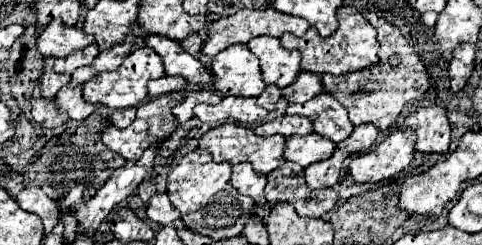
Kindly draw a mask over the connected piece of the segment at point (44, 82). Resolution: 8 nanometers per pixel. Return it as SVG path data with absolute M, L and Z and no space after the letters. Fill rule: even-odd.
M47 58L45 60L45 68L43 68L43 76L41 76L41 92L43 92L43 98L53 98L57 92L59 92L59 88L63 88L65 84L67 84L67 80L69 80L69 76L67 74L55 74L53 72L53 68L51 68L51 64L55 62L55 58Z

